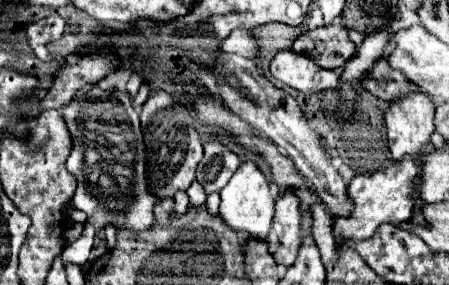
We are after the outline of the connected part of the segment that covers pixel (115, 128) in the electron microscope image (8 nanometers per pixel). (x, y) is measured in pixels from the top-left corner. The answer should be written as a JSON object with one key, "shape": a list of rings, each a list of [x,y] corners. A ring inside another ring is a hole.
{"shape":[[[118,93],[108,101],[72,101],[62,111],[64,121],[70,129],[74,149],[66,161],[70,173],[78,179],[78,189],[74,193],[74,207],[88,215],[84,233],[74,243],[64,247],[64,267],[82,265],[88,261],[92,249],[92,237],[106,223],[116,227],[126,227],[132,231],[144,231],[152,225],[152,209],[158,203],[146,187],[146,149],[142,141],[142,129],[138,113],[132,107],[128,93]],[[94,151],[98,161],[84,167],[84,153]]]}

